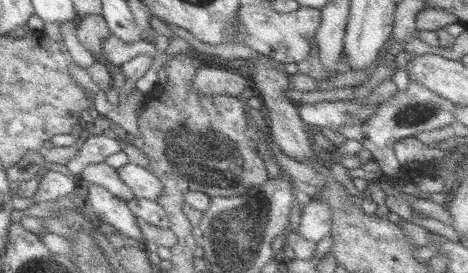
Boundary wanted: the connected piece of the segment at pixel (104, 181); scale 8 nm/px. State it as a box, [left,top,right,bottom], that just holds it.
[77,162,133,202]

